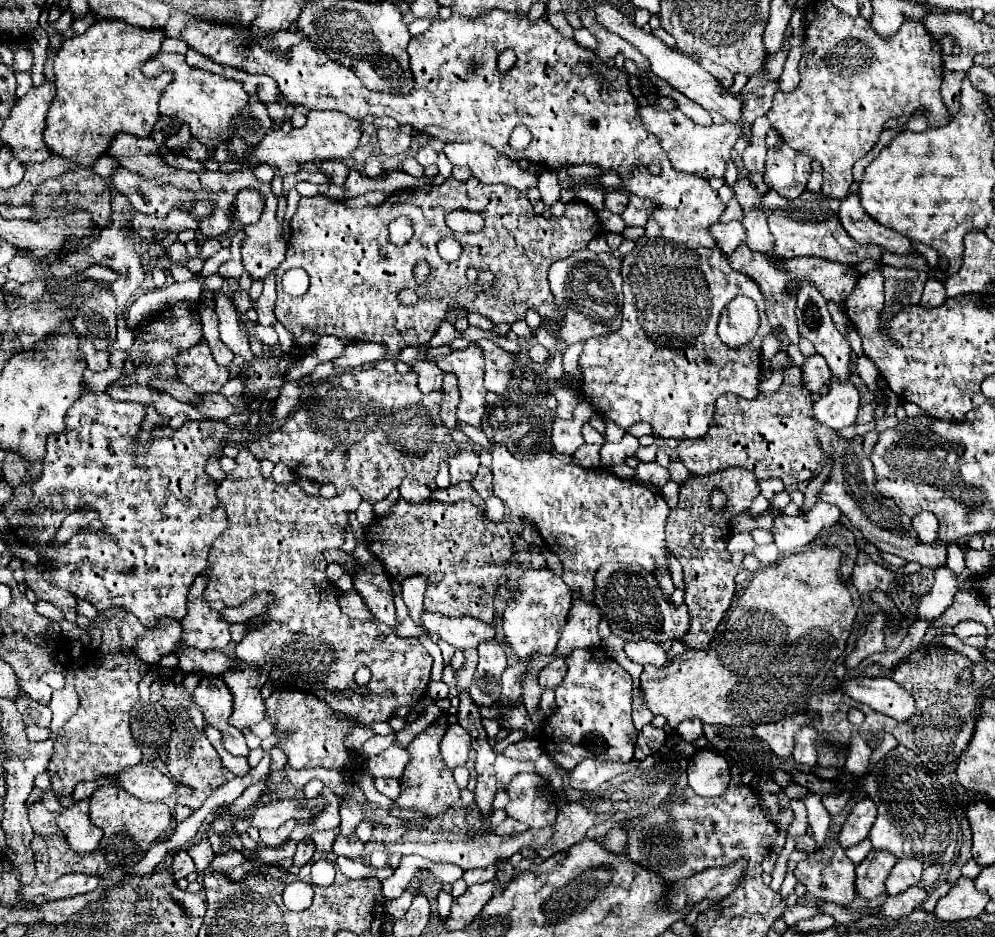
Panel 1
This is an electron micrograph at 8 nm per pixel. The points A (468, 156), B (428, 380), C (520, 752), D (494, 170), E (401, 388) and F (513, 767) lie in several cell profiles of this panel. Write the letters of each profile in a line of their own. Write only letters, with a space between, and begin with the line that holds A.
A D
B
C
E
F

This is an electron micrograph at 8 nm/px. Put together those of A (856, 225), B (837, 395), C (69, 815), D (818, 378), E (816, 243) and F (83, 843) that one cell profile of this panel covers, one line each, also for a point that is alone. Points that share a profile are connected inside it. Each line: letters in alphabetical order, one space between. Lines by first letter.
A
B
C F
D
E

